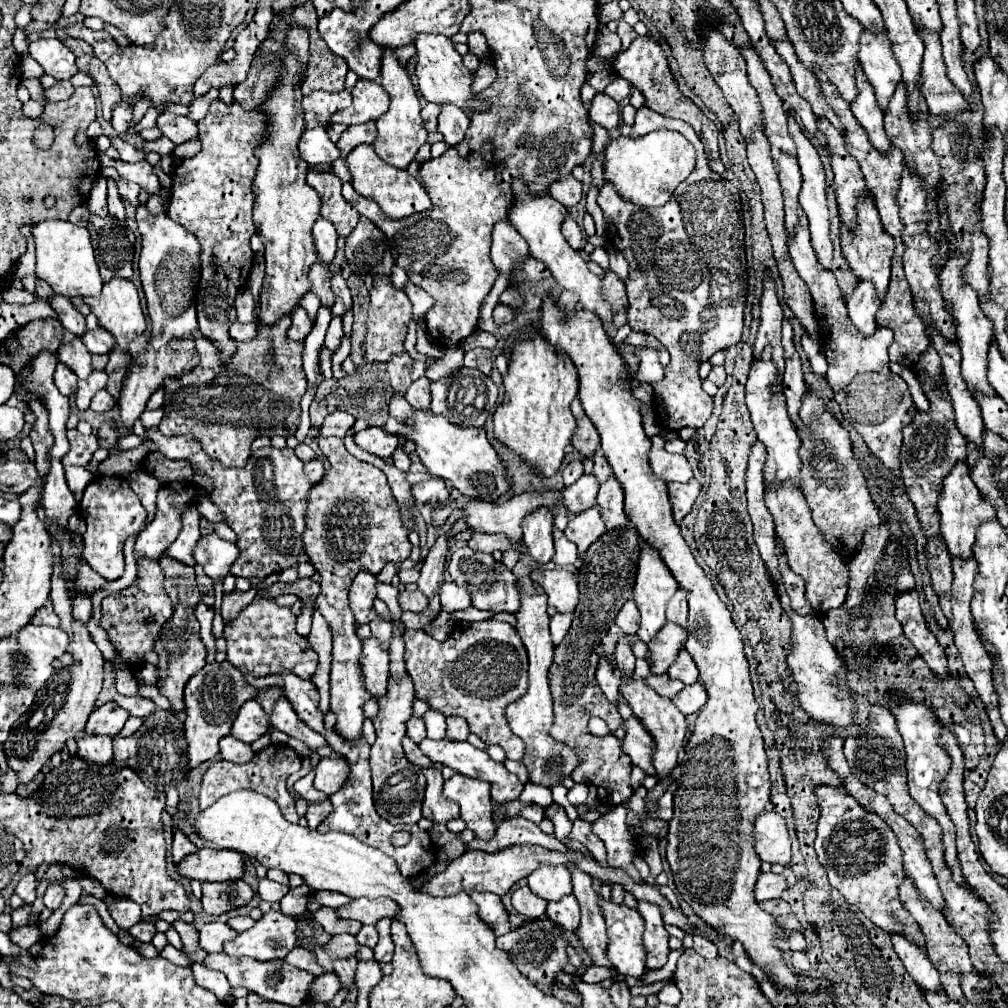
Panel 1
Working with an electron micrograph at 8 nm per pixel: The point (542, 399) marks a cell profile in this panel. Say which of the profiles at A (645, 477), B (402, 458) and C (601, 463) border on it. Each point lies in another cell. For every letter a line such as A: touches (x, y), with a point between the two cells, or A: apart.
A: touches (565, 356)
B: apart
C: apart

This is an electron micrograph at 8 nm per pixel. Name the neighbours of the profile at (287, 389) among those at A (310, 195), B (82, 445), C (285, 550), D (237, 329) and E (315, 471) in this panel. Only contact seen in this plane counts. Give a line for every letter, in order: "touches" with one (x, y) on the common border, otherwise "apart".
A: touches (271, 322)
B: apart
C: touches (204, 450)
D: touches (251, 339)
E: apart

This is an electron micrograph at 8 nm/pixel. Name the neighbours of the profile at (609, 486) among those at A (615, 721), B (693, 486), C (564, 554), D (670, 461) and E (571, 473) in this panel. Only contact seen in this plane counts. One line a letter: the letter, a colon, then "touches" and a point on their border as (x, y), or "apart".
A: touches (617, 527)
B: apart
C: apart
D: apart
E: apart

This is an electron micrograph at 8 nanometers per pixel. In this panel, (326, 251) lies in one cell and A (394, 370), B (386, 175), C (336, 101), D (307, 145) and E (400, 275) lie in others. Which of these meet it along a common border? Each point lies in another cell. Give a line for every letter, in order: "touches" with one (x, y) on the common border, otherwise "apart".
A: apart
B: apart
C: apart
D: apart
E: apart

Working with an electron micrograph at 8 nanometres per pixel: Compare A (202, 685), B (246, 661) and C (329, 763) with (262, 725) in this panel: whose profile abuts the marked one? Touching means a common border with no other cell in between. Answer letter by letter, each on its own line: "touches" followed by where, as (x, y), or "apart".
A: touches (237, 713)
B: apart
C: apart

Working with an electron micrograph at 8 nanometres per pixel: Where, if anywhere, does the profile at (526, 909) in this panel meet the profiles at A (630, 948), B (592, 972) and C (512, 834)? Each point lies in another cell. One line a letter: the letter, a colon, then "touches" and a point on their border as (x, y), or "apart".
A: apart
B: apart
C: apart

